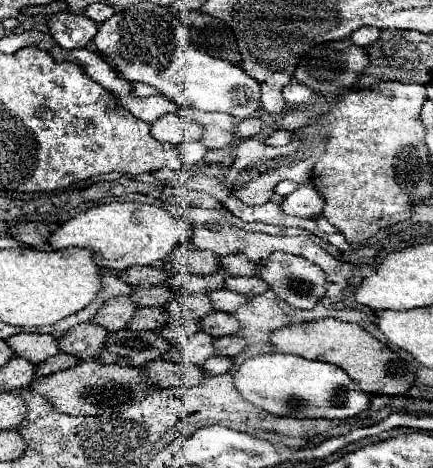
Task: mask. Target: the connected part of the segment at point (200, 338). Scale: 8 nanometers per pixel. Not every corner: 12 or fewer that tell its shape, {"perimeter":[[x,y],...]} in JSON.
{"perimeter":[[200,331],[172,345],[168,361],[204,365],[214,351],[214,337]]}

